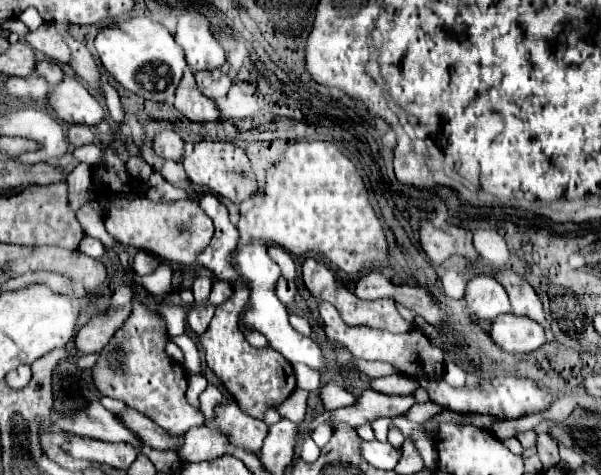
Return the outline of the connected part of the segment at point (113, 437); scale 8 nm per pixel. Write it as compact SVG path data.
M94 402L86 410L76 412L76 418L70 418L70 416L58 418L58 426L64 432L72 432L92 440L128 442L134 446L142 444L140 440L136 440L136 434L132 434L132 430L128 430L122 424L122 420L110 410L106 410L100 402Z

